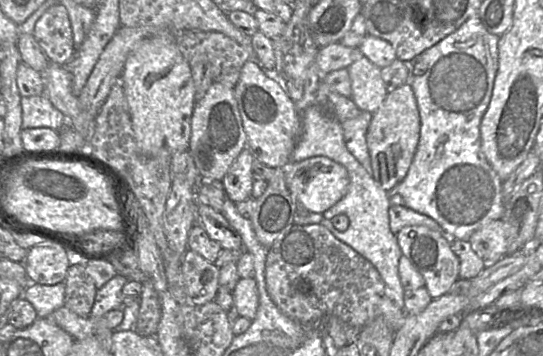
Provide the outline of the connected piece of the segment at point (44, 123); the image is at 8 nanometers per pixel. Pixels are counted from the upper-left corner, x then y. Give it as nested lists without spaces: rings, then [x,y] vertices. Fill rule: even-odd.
[[[43,93],[38,96],[21,97],[22,129],[47,127],[59,132],[63,127],[70,126],[67,118],[56,109],[49,98]]]

